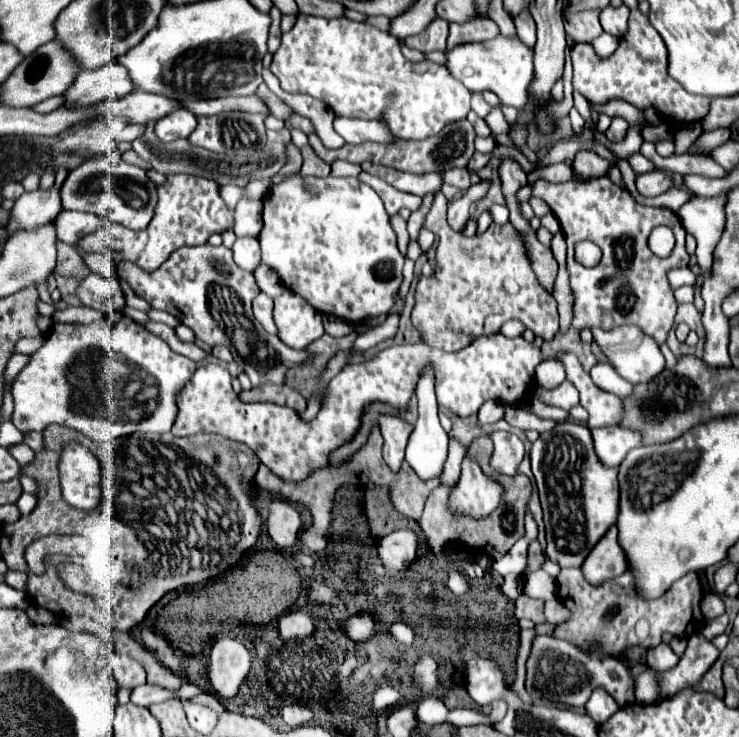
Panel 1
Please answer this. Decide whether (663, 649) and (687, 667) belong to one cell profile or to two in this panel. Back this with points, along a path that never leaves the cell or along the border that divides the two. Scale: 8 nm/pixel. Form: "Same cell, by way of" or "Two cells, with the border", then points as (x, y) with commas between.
Two cells, with the border (649, 668), (657, 669), (657, 671), (664, 671), (673, 668), (680, 661), (681, 657)

